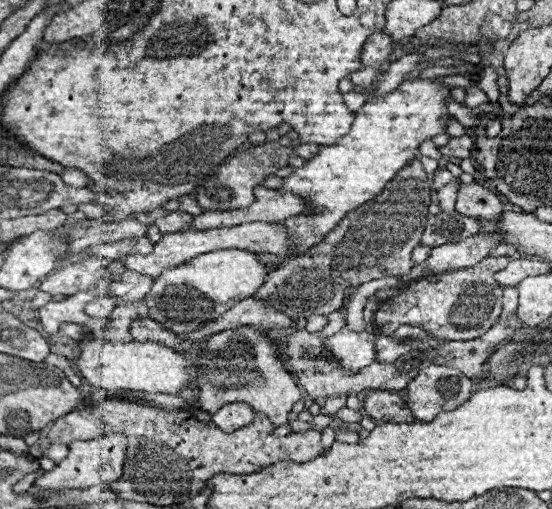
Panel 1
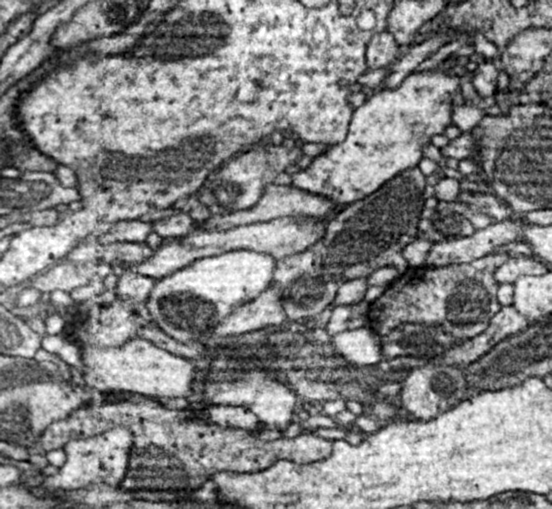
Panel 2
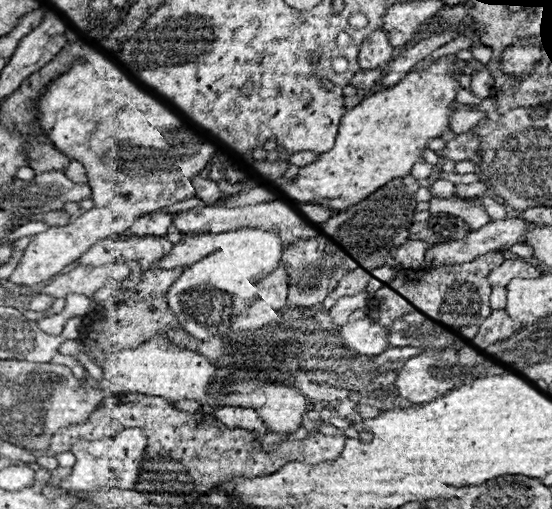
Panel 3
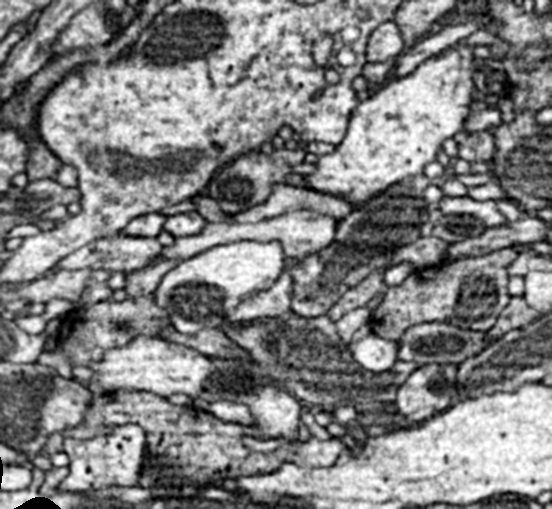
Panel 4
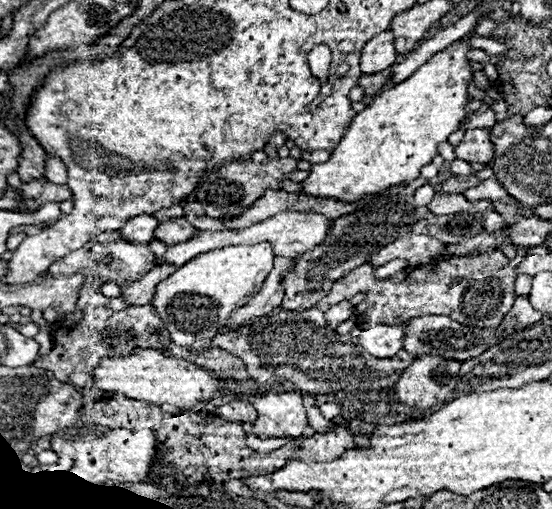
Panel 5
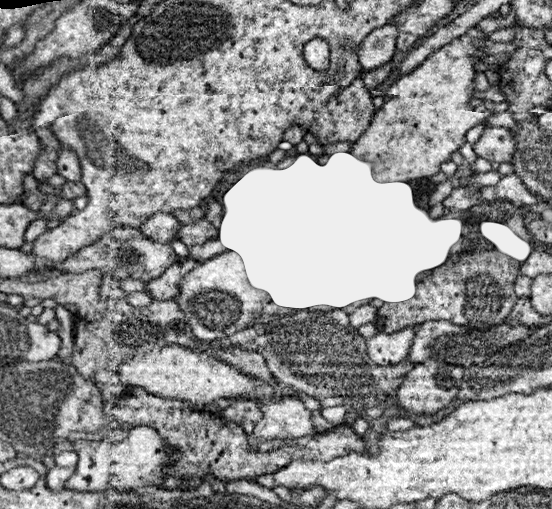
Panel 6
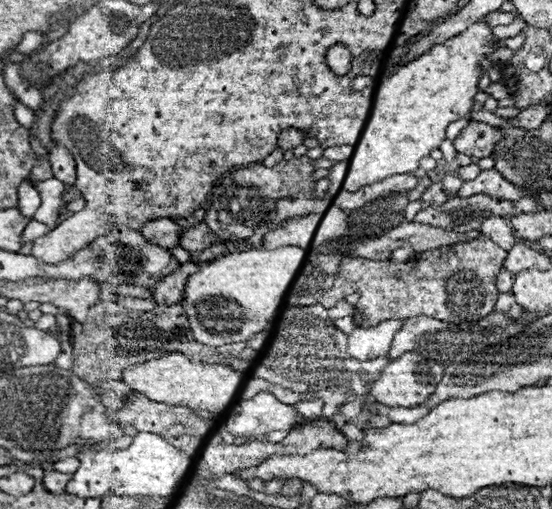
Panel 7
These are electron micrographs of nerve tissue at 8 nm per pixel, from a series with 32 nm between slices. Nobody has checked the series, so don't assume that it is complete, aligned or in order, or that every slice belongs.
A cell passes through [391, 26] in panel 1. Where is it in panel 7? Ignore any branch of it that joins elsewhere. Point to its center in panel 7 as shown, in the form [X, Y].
[432, 3]

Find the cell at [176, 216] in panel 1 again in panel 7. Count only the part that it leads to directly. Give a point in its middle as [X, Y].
[194, 239]

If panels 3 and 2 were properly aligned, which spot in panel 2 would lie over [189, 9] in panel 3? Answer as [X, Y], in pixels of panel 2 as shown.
[209, 4]

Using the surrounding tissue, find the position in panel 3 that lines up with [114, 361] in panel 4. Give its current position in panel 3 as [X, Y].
[129, 364]

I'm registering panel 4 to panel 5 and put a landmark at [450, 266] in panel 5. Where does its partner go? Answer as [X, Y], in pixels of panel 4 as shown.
[461, 263]

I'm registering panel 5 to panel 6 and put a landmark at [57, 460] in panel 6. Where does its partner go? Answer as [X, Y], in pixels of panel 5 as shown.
[38, 459]

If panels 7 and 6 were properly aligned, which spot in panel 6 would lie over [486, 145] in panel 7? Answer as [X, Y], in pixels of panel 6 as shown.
[507, 150]

